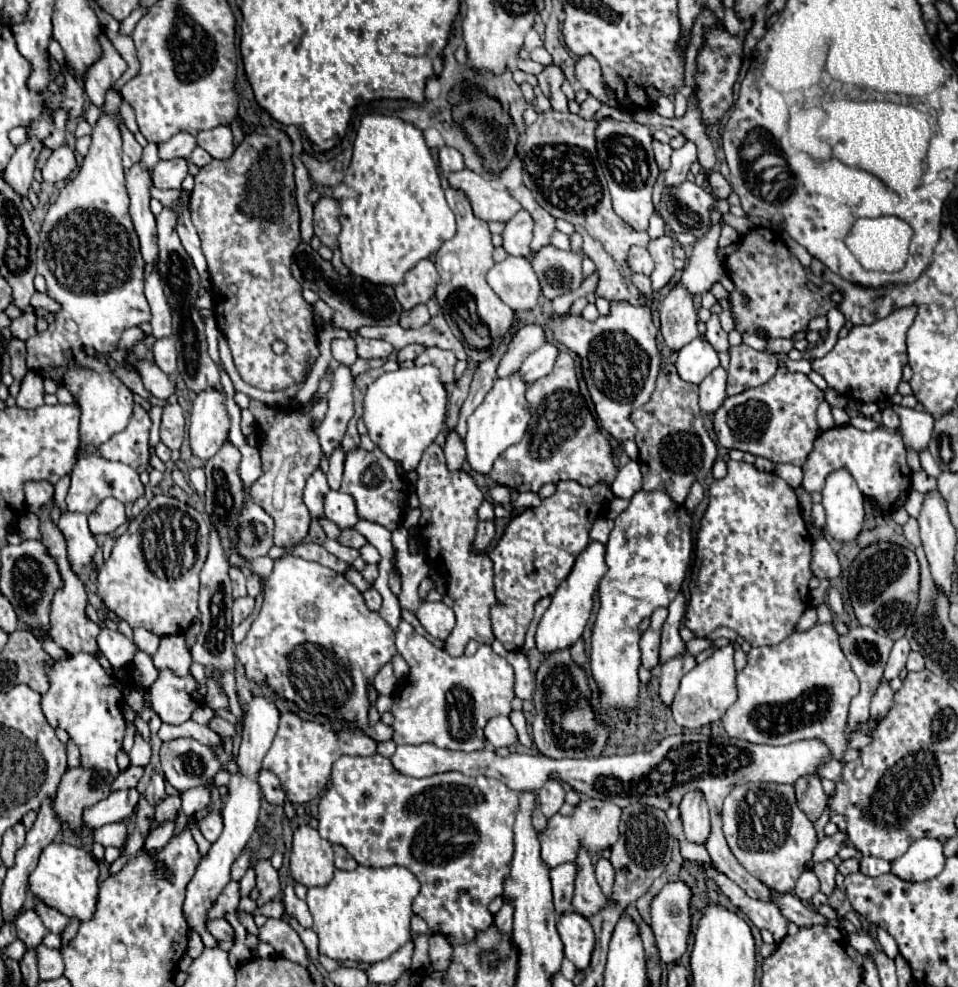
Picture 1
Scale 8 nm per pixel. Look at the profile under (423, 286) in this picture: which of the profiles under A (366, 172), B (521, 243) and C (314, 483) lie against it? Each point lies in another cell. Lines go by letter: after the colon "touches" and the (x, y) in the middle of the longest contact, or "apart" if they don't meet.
A: touches (409, 270)
B: apart
C: apart

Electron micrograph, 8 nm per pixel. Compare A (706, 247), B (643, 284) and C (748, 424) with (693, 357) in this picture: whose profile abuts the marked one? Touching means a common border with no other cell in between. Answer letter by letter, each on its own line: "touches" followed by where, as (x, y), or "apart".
A: apart
B: apart
C: apart

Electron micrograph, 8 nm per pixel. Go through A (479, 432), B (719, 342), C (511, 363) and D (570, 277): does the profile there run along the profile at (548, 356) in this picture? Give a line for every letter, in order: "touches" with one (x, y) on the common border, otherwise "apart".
A: touches (521, 378)
B: apart
C: touches (530, 354)
D: apart

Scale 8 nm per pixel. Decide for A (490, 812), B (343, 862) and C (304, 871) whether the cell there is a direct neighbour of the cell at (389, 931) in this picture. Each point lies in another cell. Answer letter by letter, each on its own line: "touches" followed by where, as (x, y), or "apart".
A: touches (405, 868)
B: touches (347, 870)
C: touches (324, 884)

